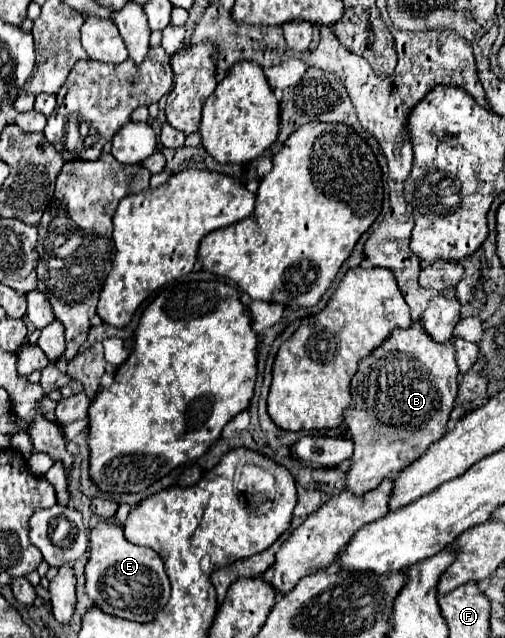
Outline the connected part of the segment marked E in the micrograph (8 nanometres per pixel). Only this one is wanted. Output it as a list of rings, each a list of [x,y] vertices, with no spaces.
[[[98,522],[90,532],[90,556],[86,562],[86,594],[106,614],[134,620],[152,622],[164,610],[170,598],[170,582],[164,572],[162,558],[144,546],[134,546],[124,538],[122,526]]]

